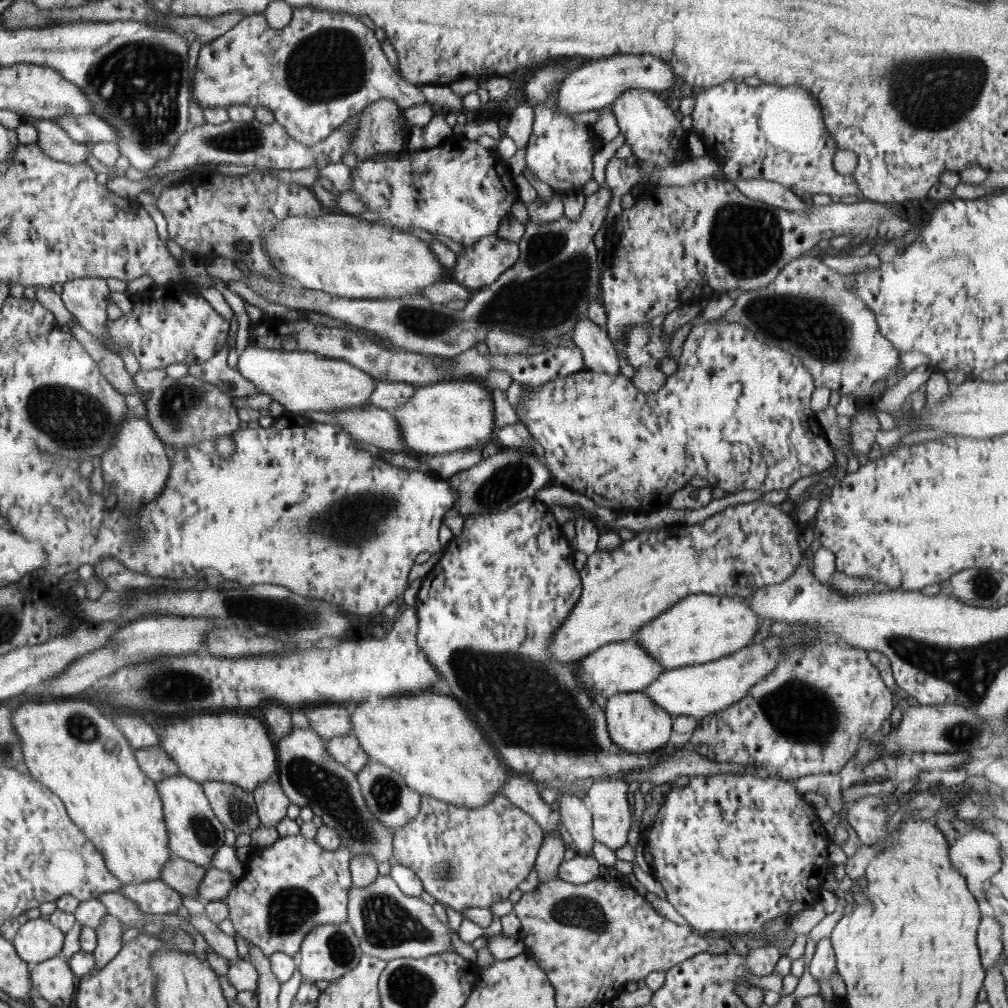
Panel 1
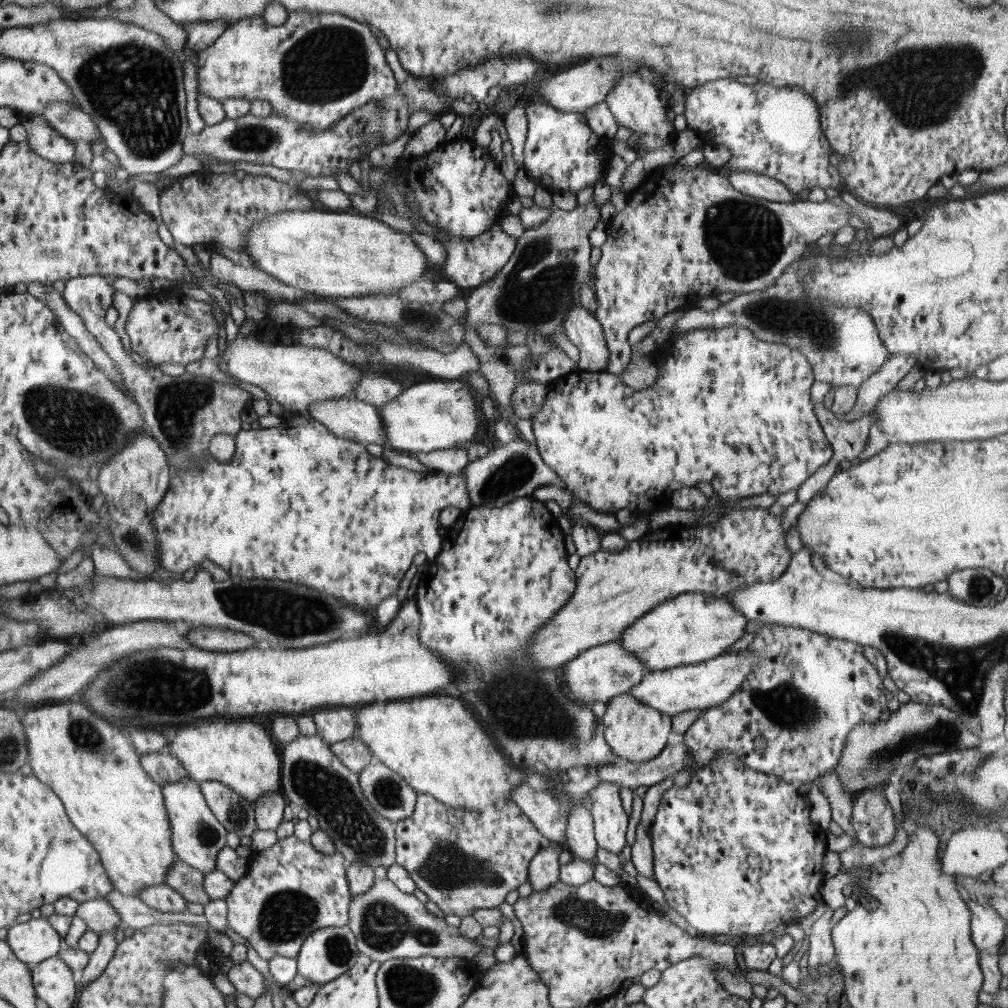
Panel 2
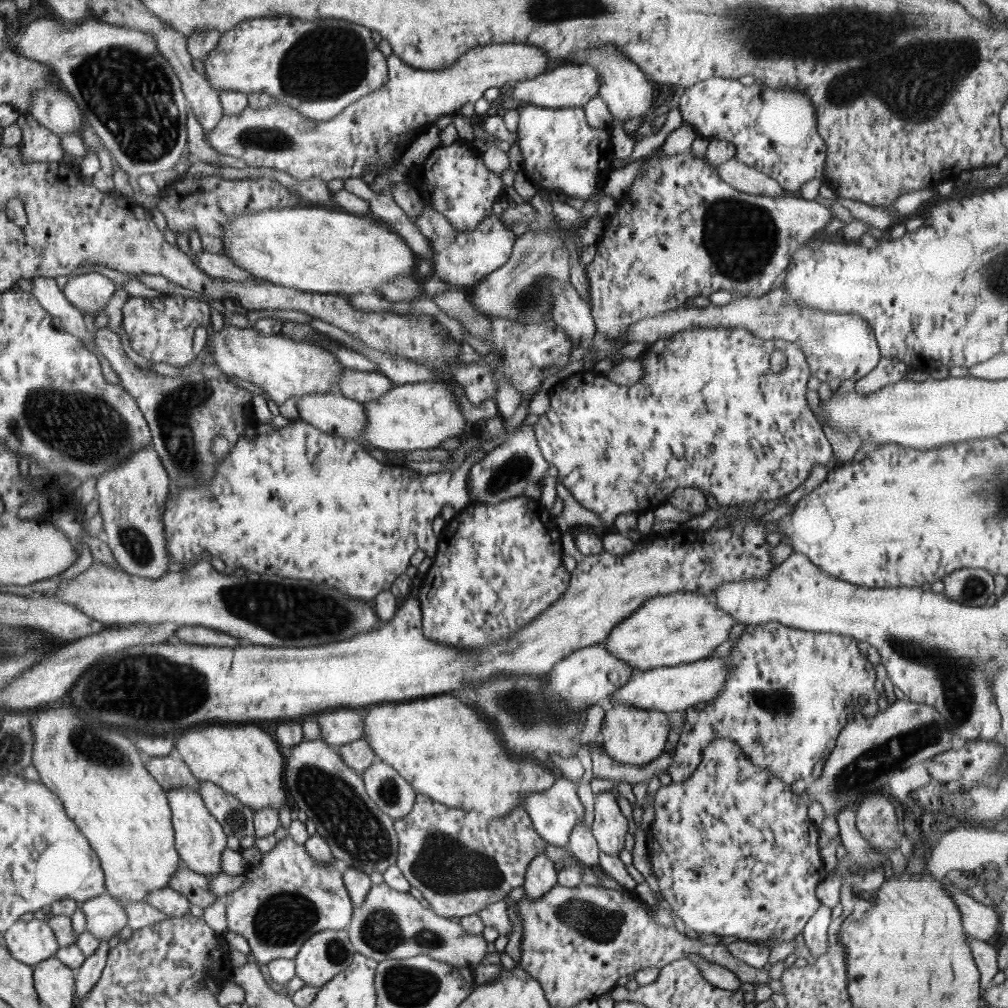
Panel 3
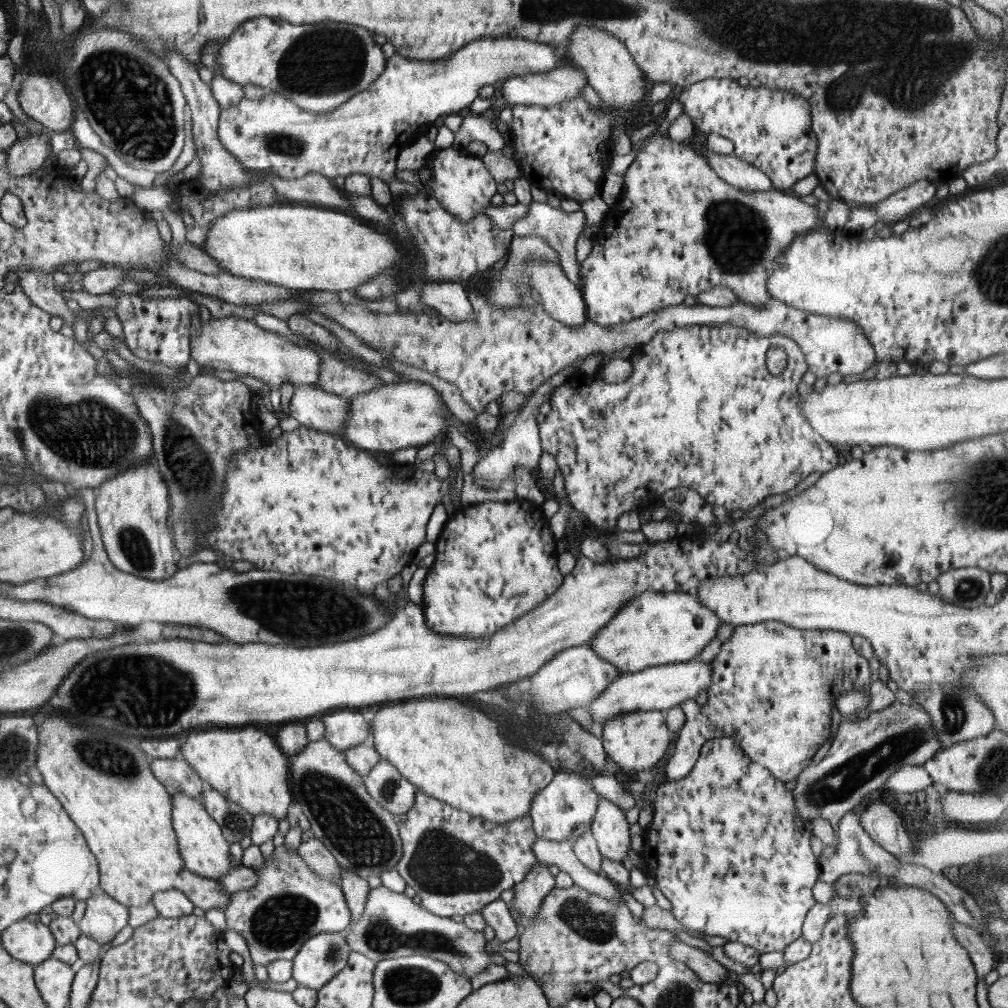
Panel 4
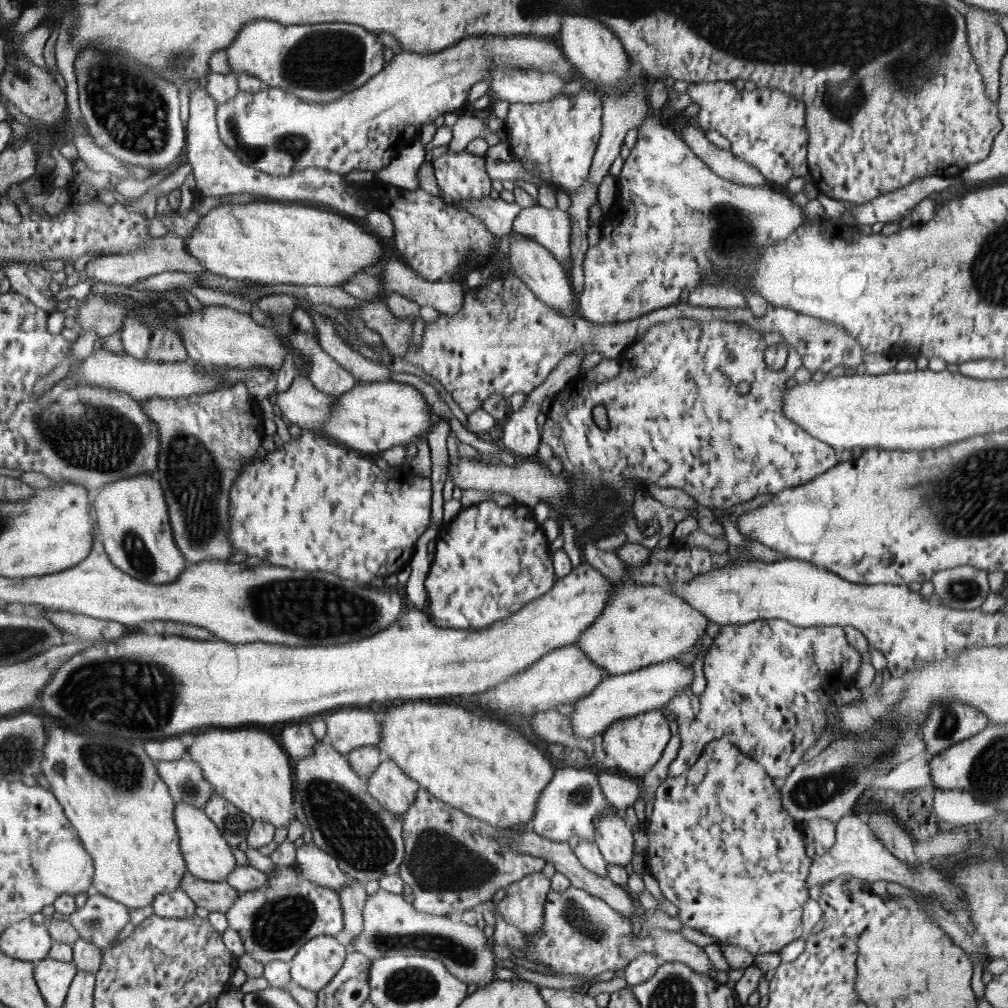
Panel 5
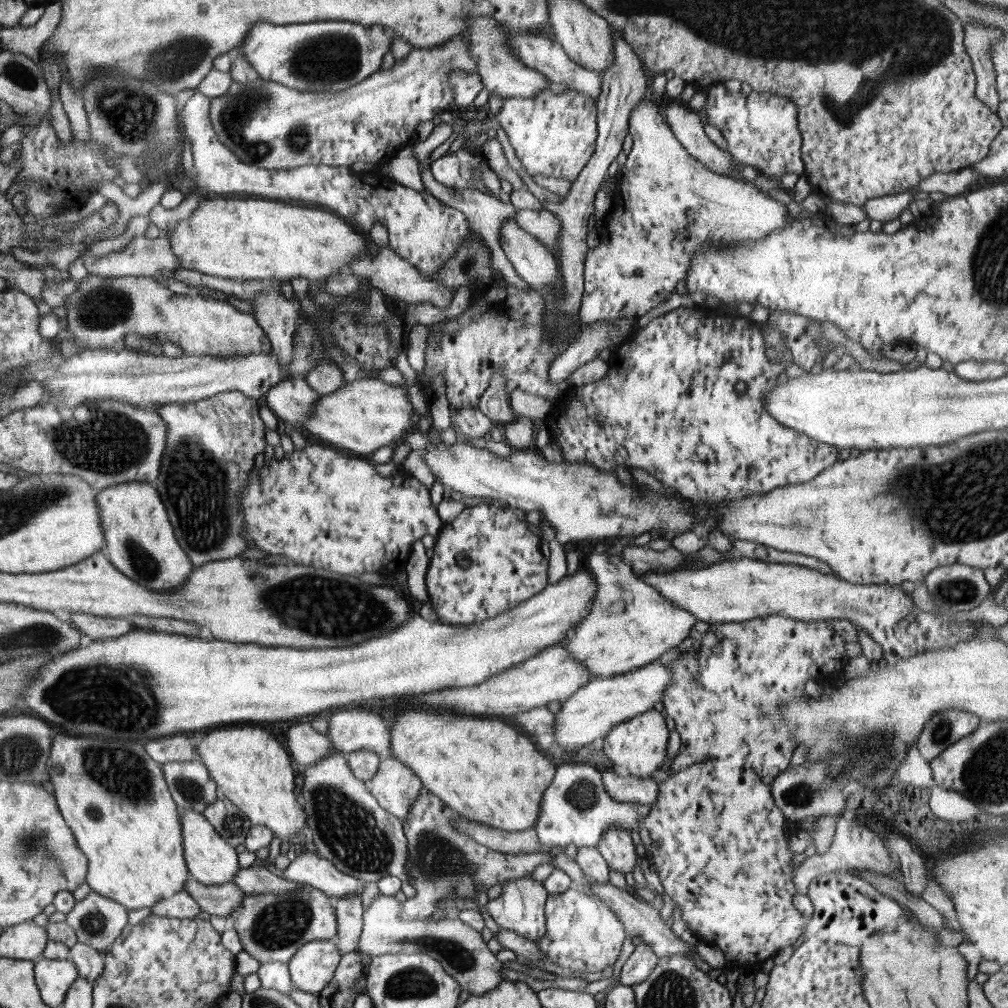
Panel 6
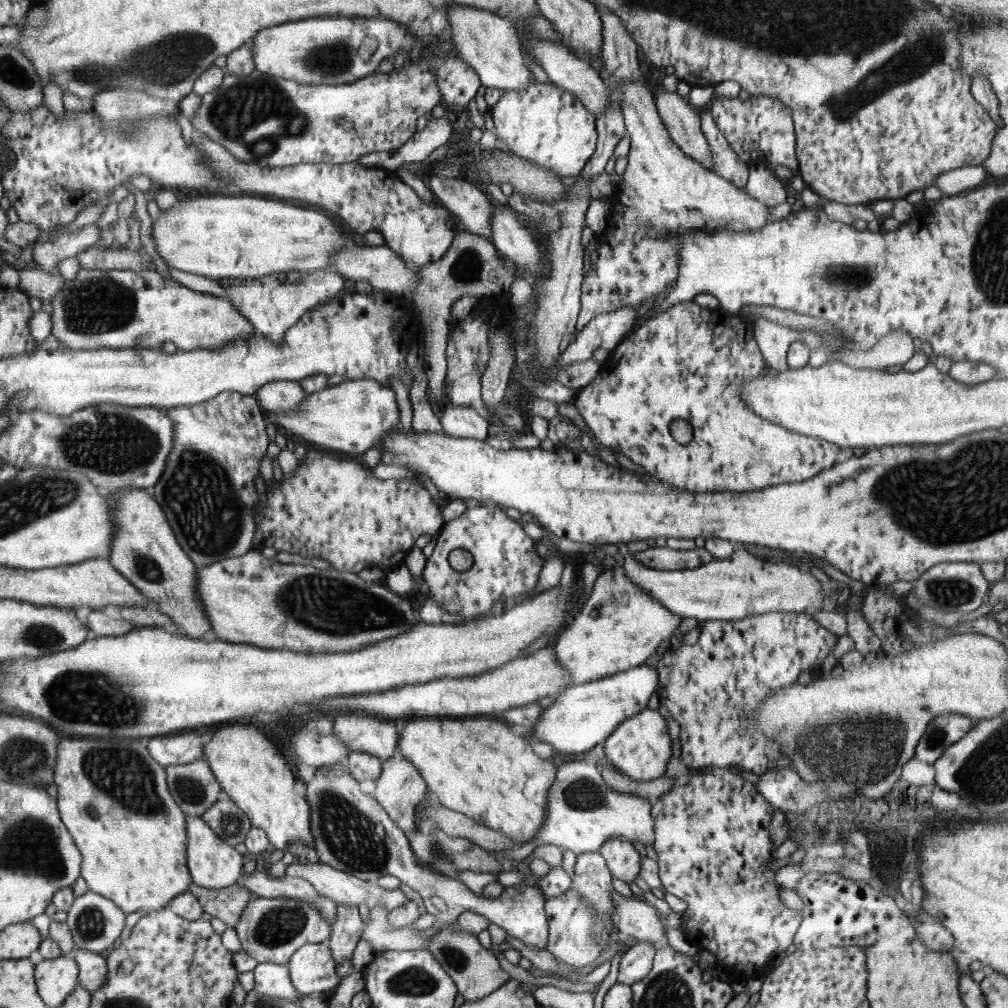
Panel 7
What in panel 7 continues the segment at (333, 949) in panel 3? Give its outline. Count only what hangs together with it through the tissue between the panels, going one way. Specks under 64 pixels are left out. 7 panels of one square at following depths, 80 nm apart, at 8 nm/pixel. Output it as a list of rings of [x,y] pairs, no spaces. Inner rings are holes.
[[[328,944],[301,946],[288,962],[289,976],[300,995],[318,995],[341,983]]]

